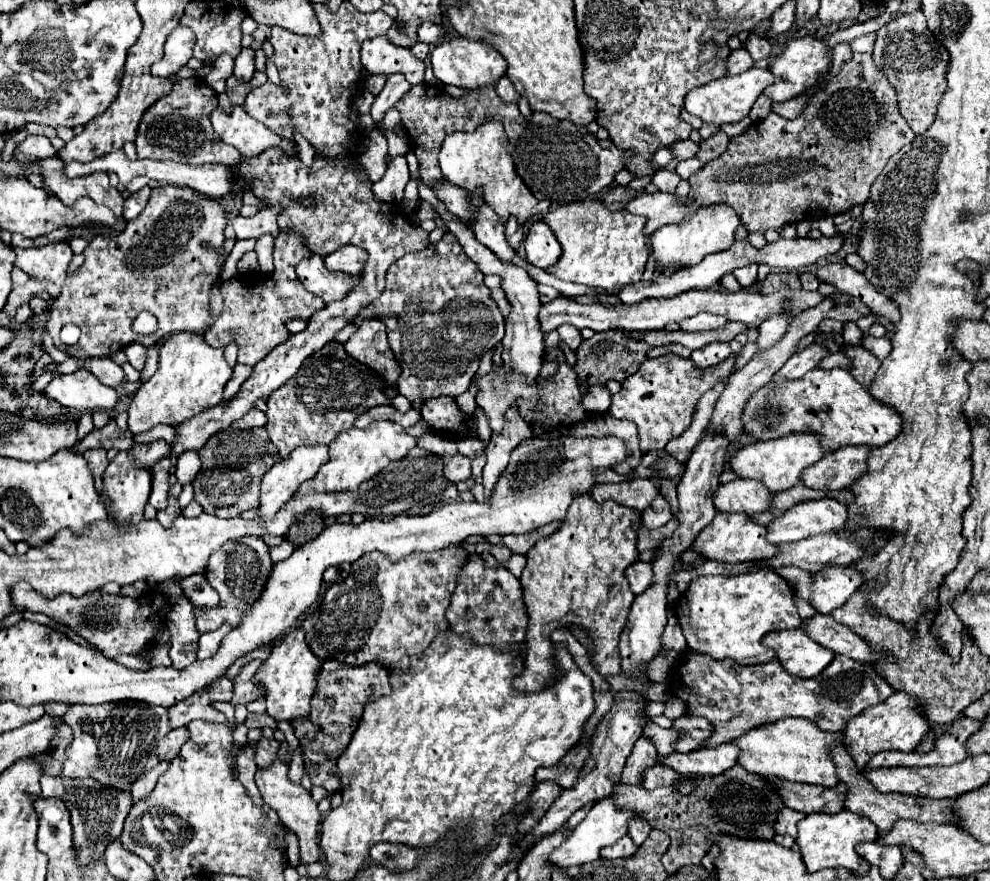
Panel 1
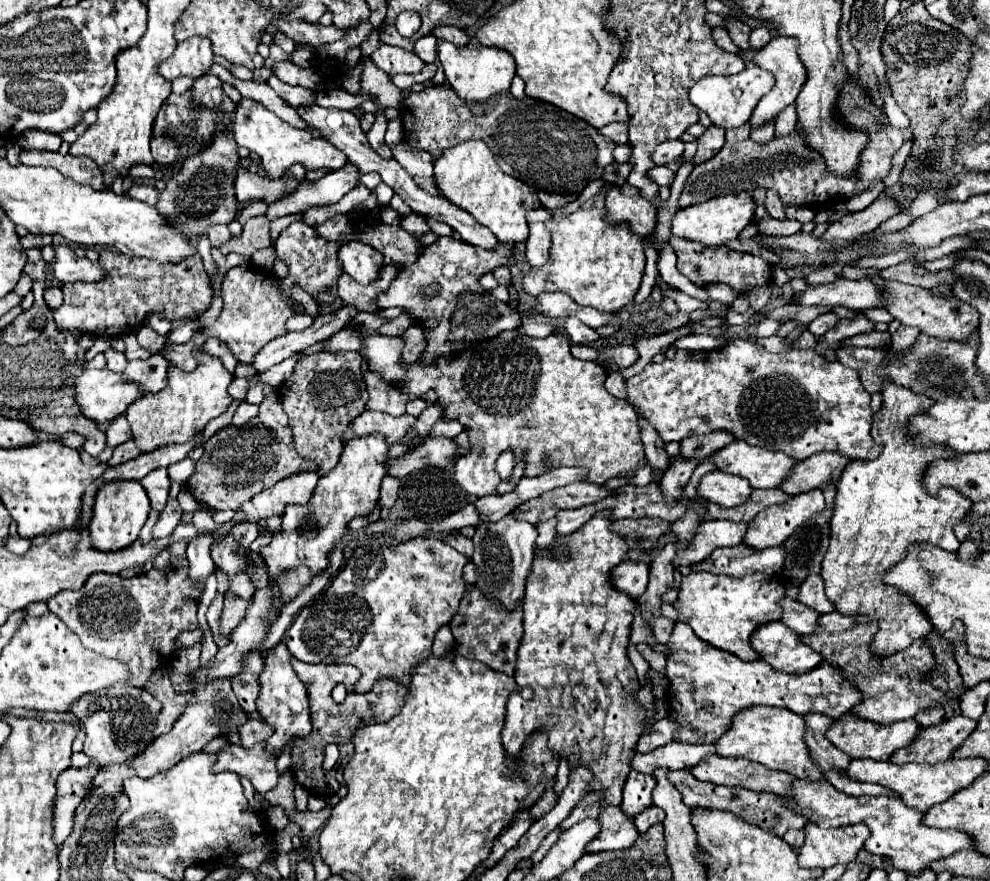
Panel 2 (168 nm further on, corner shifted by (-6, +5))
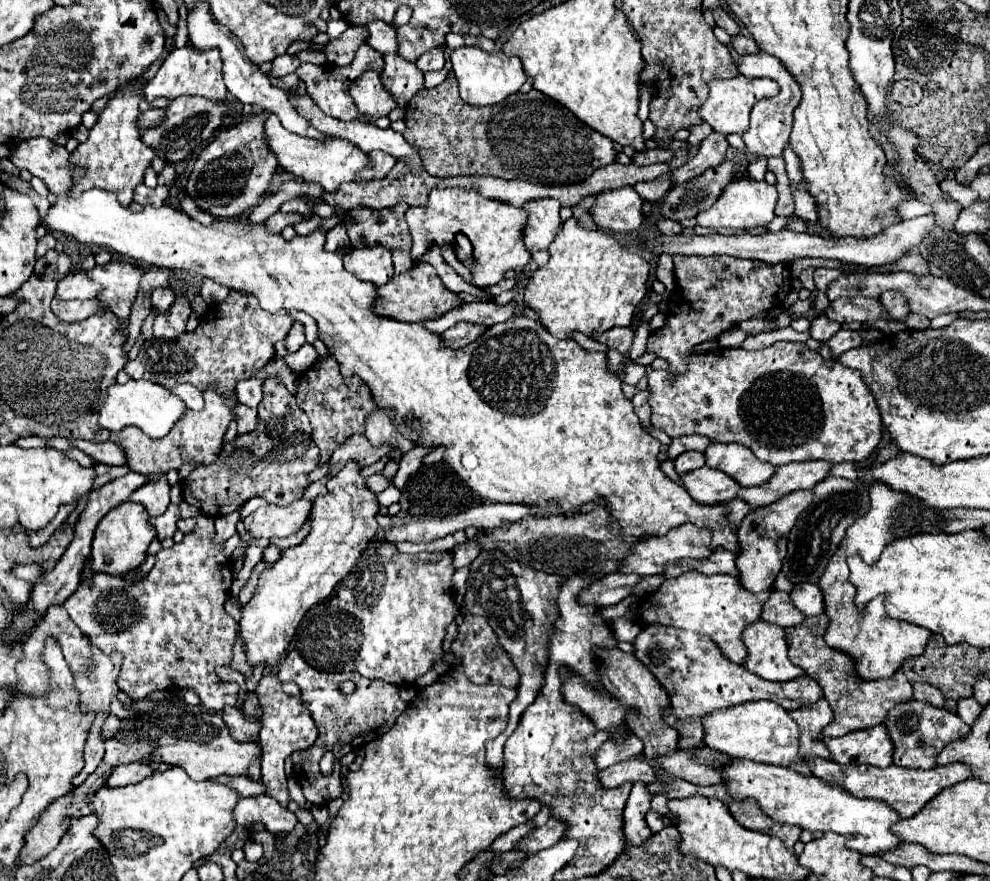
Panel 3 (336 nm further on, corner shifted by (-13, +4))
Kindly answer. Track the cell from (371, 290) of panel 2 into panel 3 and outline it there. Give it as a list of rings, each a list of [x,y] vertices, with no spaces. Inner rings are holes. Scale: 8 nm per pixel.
[[[420,261],[412,269],[404,273],[396,273],[386,285],[380,287],[380,293],[374,299],[374,311],[382,317],[390,317],[396,321],[406,321],[406,323],[422,323],[426,319],[434,319],[436,315],[442,315],[454,307],[460,305],[460,299],[456,293],[448,291],[440,277],[436,275],[434,267]]]

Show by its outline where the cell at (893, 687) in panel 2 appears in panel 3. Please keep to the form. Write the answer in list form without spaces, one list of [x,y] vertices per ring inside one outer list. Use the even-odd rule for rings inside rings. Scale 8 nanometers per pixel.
[[[816,615],[816,617],[806,617],[802,625],[786,629],[786,641],[788,641],[788,655],[794,665],[802,667],[806,675],[818,681],[818,685],[824,691],[826,699],[830,701],[834,709],[834,723],[822,731],[822,737],[842,737],[846,733],[858,731],[858,729],[870,729],[874,725],[882,725],[886,719],[886,713],[892,711],[896,705],[908,703],[914,697],[912,683],[904,677],[904,673],[898,669],[892,679],[862,679],[856,673],[856,663],[848,653],[836,651],[826,645],[824,633],[828,629],[828,615]]]

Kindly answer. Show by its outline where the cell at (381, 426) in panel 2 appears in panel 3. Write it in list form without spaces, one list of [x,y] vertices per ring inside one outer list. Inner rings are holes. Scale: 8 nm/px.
[[[358,433],[358,435],[352,435],[350,439],[346,439],[346,443],[342,443],[342,447],[338,447],[334,451],[334,455],[330,457],[330,475],[336,475],[344,465],[346,461],[354,459],[362,465],[372,465],[376,463],[380,457],[388,455],[392,451],[390,445],[380,445],[380,447],[374,447],[364,433]]]

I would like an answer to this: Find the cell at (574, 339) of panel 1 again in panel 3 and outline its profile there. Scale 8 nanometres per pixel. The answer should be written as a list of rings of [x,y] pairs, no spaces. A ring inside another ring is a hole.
[[[614,327],[614,329],[608,329],[600,335],[594,335],[594,339],[598,343],[604,343],[608,349],[616,349],[620,353],[628,353],[630,345],[632,345],[632,337],[634,337],[634,331],[628,327]]]

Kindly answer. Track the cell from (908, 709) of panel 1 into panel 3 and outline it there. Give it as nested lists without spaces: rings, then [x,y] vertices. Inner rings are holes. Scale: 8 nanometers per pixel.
[[[884,725],[854,731],[844,737],[824,737],[824,743],[832,753],[832,759],[842,765],[868,763],[886,767],[892,763],[894,743]]]

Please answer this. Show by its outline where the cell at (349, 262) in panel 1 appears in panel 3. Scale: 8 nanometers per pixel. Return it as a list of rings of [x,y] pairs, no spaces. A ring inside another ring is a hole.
[[[358,247],[344,255],[344,265],[360,279],[372,281],[376,287],[388,283],[394,275],[392,257],[386,247]]]

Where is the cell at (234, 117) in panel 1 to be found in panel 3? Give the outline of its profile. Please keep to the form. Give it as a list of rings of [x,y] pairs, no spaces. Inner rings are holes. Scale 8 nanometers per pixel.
[[[268,113],[264,121],[264,139],[268,149],[276,155],[280,167],[294,177],[300,177],[304,181],[312,181],[322,185],[326,191],[334,191],[338,183],[354,181],[354,171],[360,171],[368,163],[368,155],[354,147],[352,143],[346,143],[346,139],[328,139],[326,143],[318,143],[310,137],[300,137],[296,133],[290,133],[282,127],[278,115]]]

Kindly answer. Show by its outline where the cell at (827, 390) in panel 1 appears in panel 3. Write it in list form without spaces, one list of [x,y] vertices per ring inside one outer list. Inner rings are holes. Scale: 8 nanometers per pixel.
[[[778,341],[760,351],[722,349],[690,355],[686,373],[662,379],[662,371],[648,375],[648,405],[652,407],[652,425],[668,437],[704,435],[718,443],[740,443],[754,451],[762,461],[788,465],[806,459],[824,459],[830,463],[866,461],[880,443],[880,411],[860,371],[848,369],[834,359],[822,359],[804,343]]]

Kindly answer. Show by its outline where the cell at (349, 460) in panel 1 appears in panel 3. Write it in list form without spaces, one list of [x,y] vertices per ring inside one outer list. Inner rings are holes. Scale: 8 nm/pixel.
[[[350,461],[346,467],[328,479],[328,493],[314,499],[310,513],[310,533],[296,545],[280,551],[280,559],[262,571],[258,587],[248,605],[242,607],[240,635],[246,641],[250,665],[276,665],[296,633],[304,613],[326,599],[334,587],[352,571],[360,553],[378,531],[378,501],[376,493],[366,487],[362,465]]]

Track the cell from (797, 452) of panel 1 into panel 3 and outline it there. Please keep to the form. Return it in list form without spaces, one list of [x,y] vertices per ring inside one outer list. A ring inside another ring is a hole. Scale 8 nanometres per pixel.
[[[712,443],[704,455],[708,467],[724,471],[726,475],[734,477],[742,487],[764,485],[776,469],[776,465],[760,461],[748,447],[736,443]]]

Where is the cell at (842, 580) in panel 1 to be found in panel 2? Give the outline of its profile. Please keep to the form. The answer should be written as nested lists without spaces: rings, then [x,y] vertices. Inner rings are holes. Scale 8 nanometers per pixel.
[[[811,574],[803,580],[803,584],[799,586],[799,592],[797,592],[797,600],[813,610],[817,610],[819,614],[827,614],[833,608],[833,604],[829,602],[829,598],[825,596],[825,590],[823,590],[823,578],[819,574]]]

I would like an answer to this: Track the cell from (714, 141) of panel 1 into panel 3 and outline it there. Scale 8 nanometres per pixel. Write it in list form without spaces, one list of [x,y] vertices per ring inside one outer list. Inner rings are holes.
[[[712,131],[708,137],[702,139],[696,155],[682,167],[678,167],[676,171],[672,171],[672,179],[674,185],[678,183],[686,183],[690,179],[694,179],[696,175],[704,173],[710,167],[716,167],[718,163],[722,163],[726,159],[726,151],[728,151],[728,141],[726,135]]]

